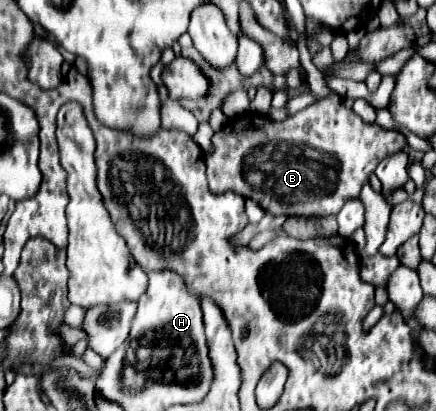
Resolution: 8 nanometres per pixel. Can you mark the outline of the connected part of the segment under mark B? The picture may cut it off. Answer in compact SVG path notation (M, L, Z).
M330 95L284 121L272 121L258 113L242 115L214 133L212 145L214 151L206 155L212 193L240 193L274 215L324 217L336 215L344 199L360 193L378 163L408 143L398 131L362 121L342 105L338 95Z

